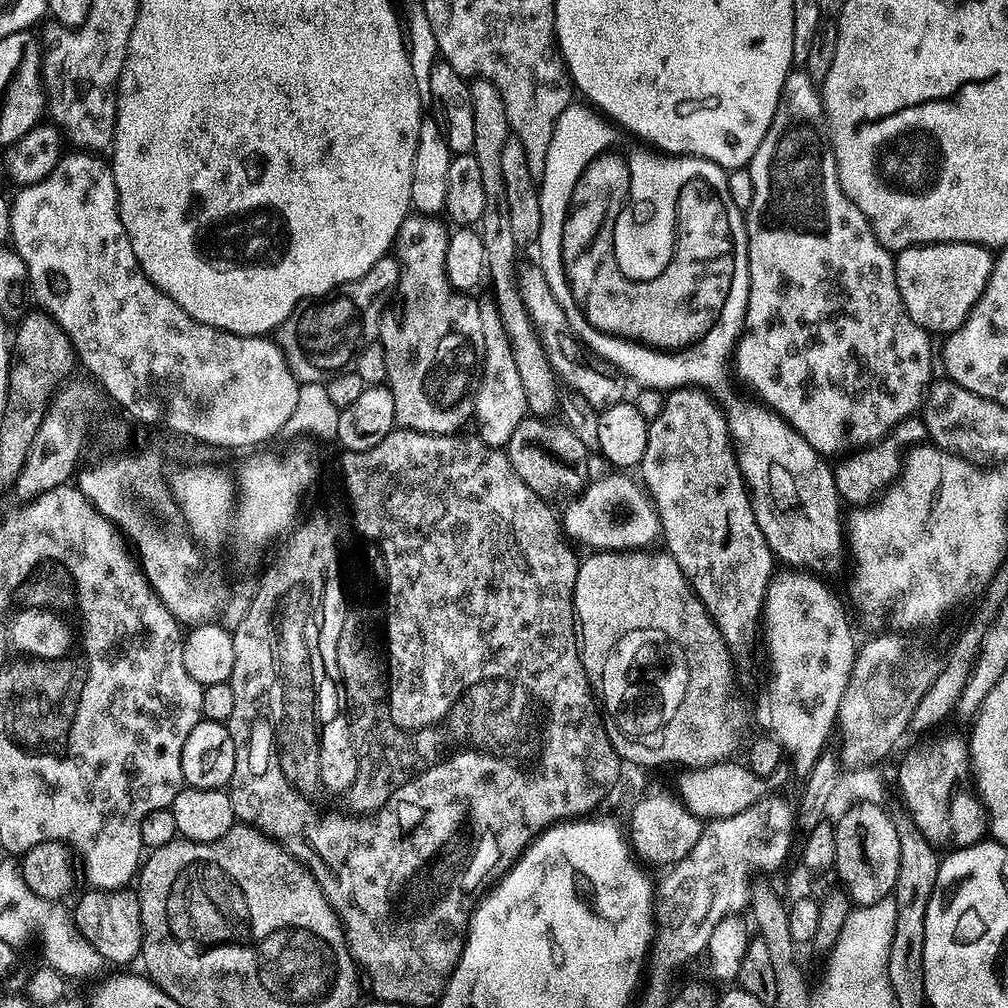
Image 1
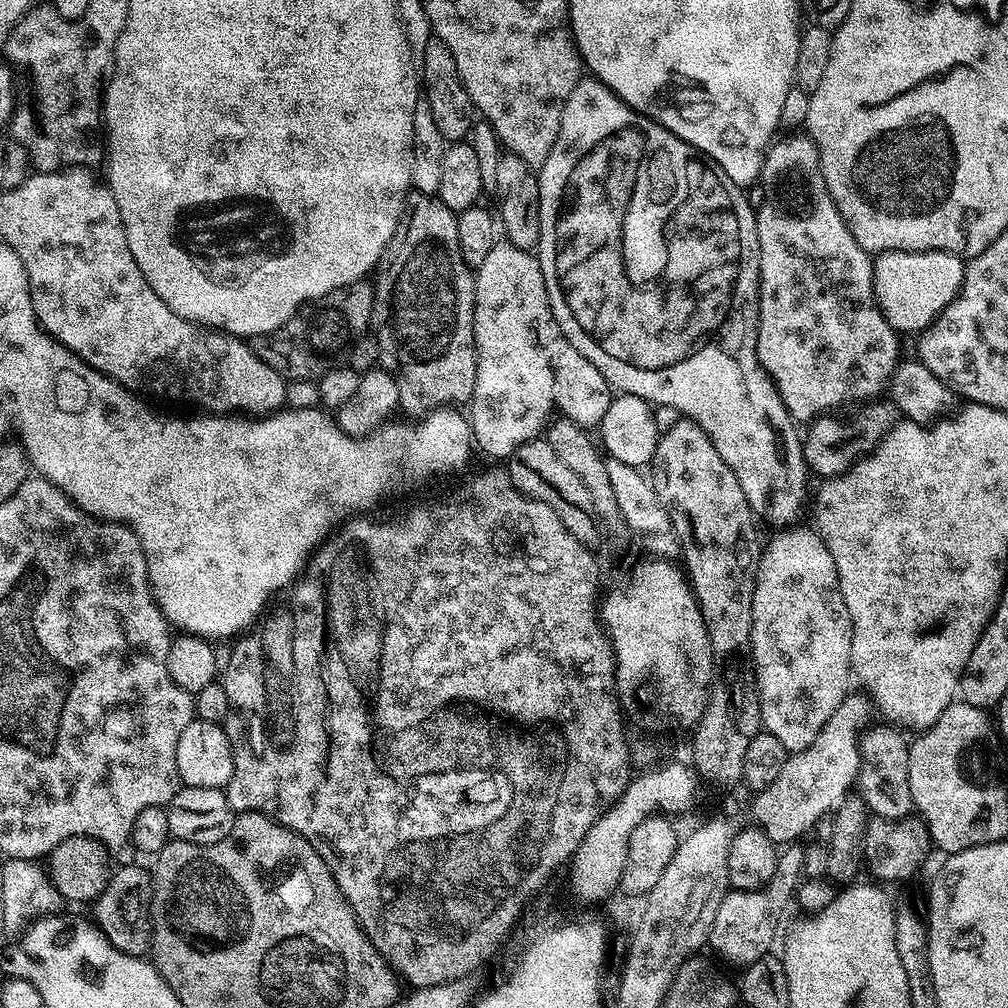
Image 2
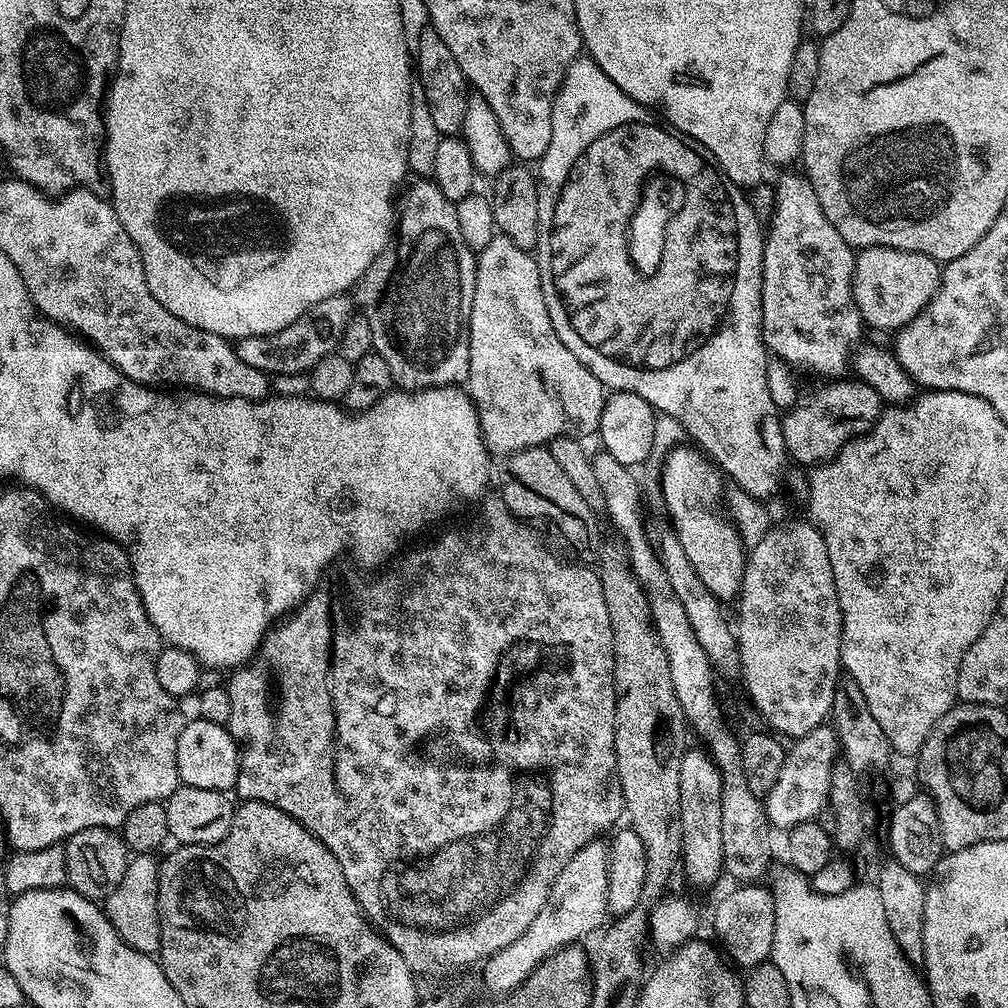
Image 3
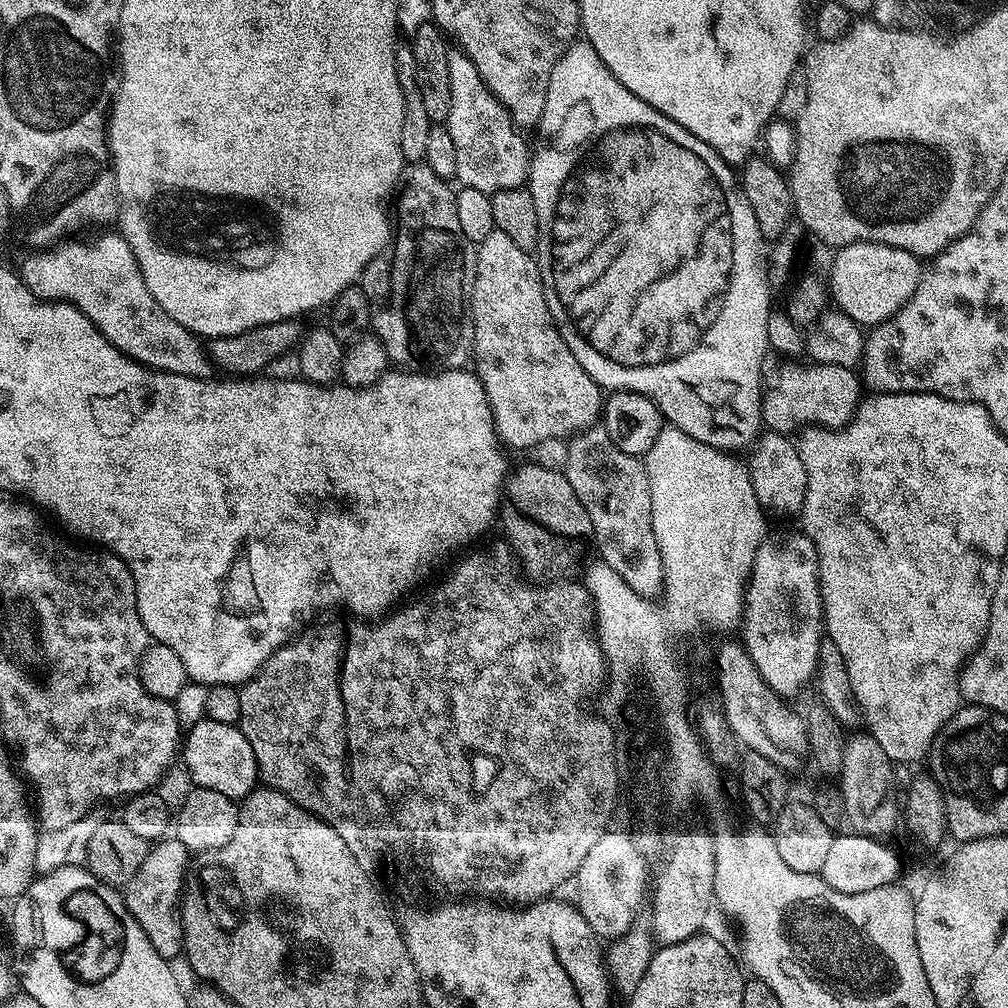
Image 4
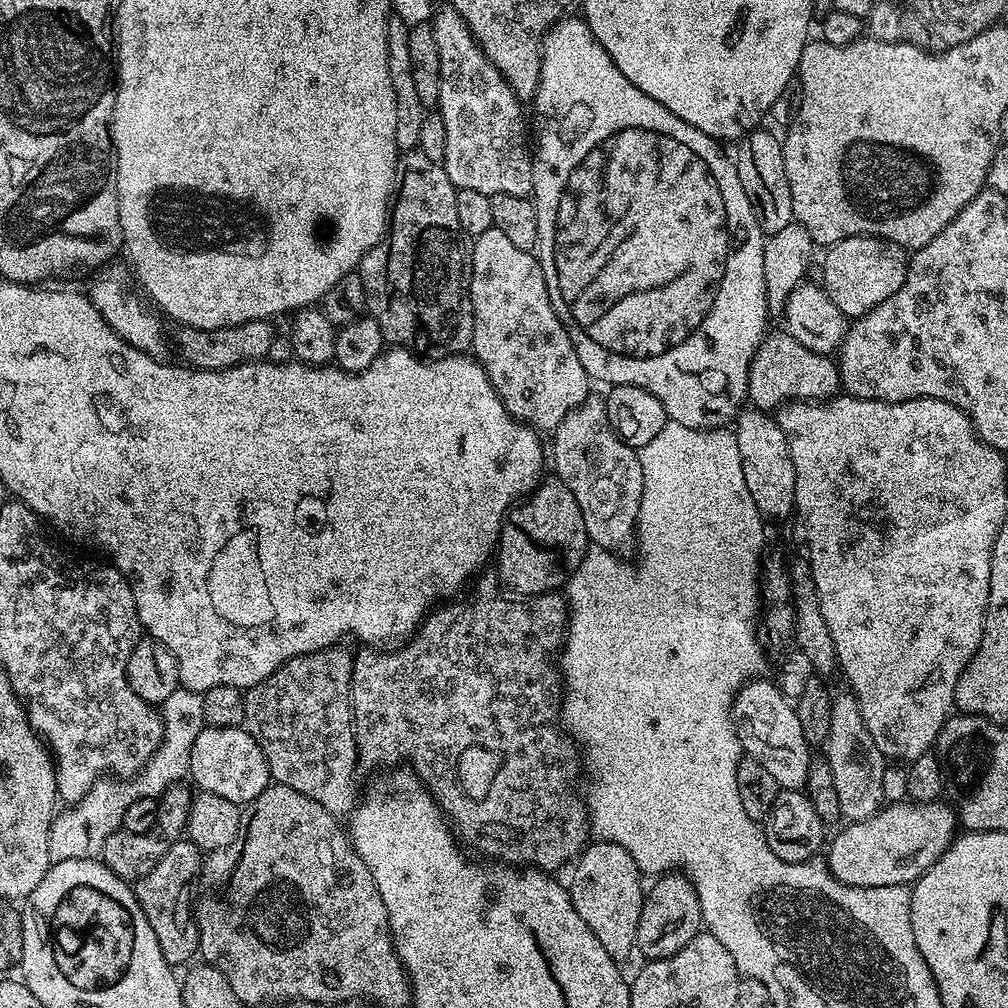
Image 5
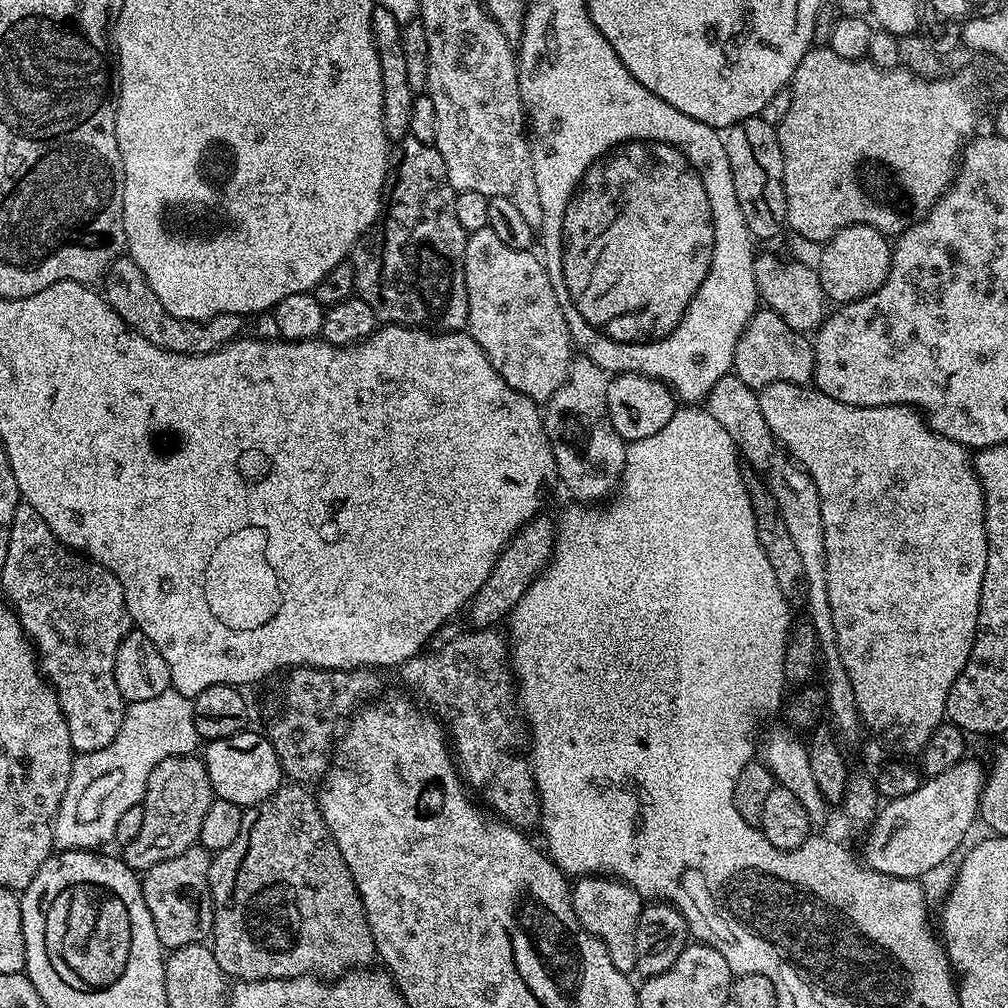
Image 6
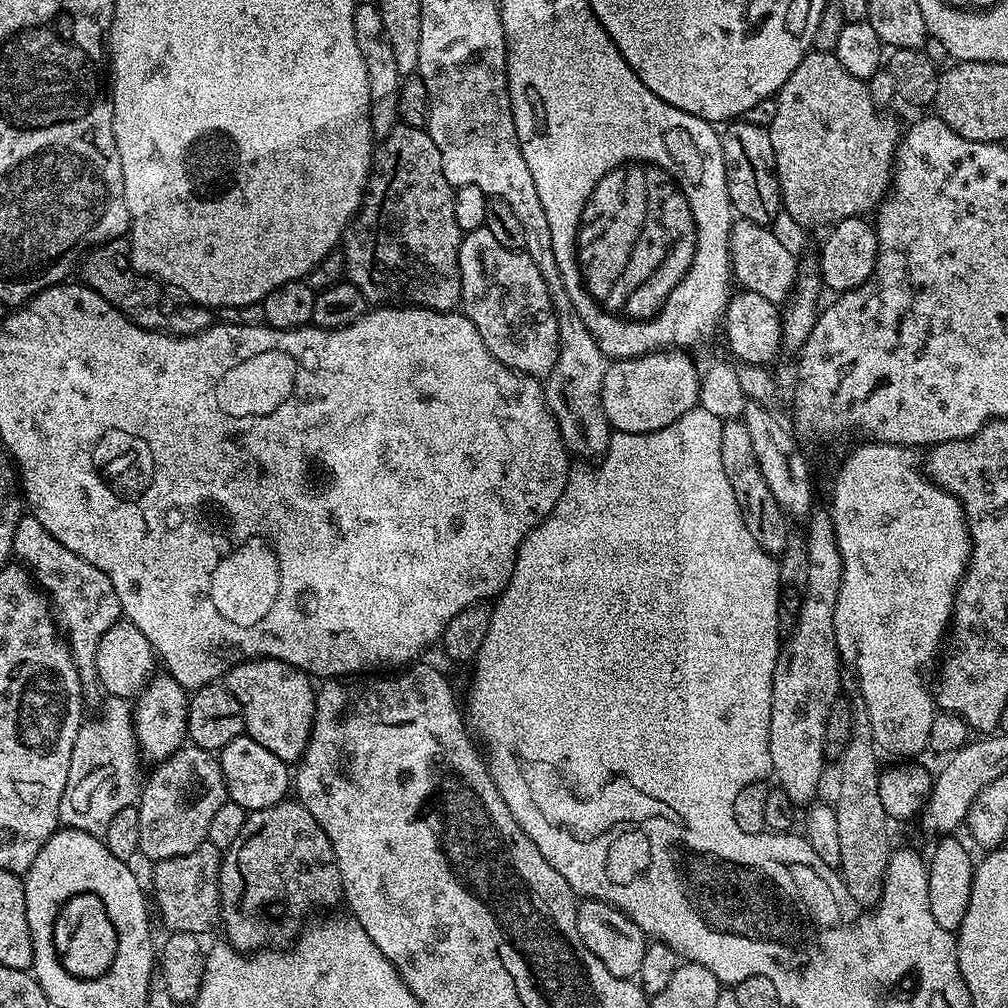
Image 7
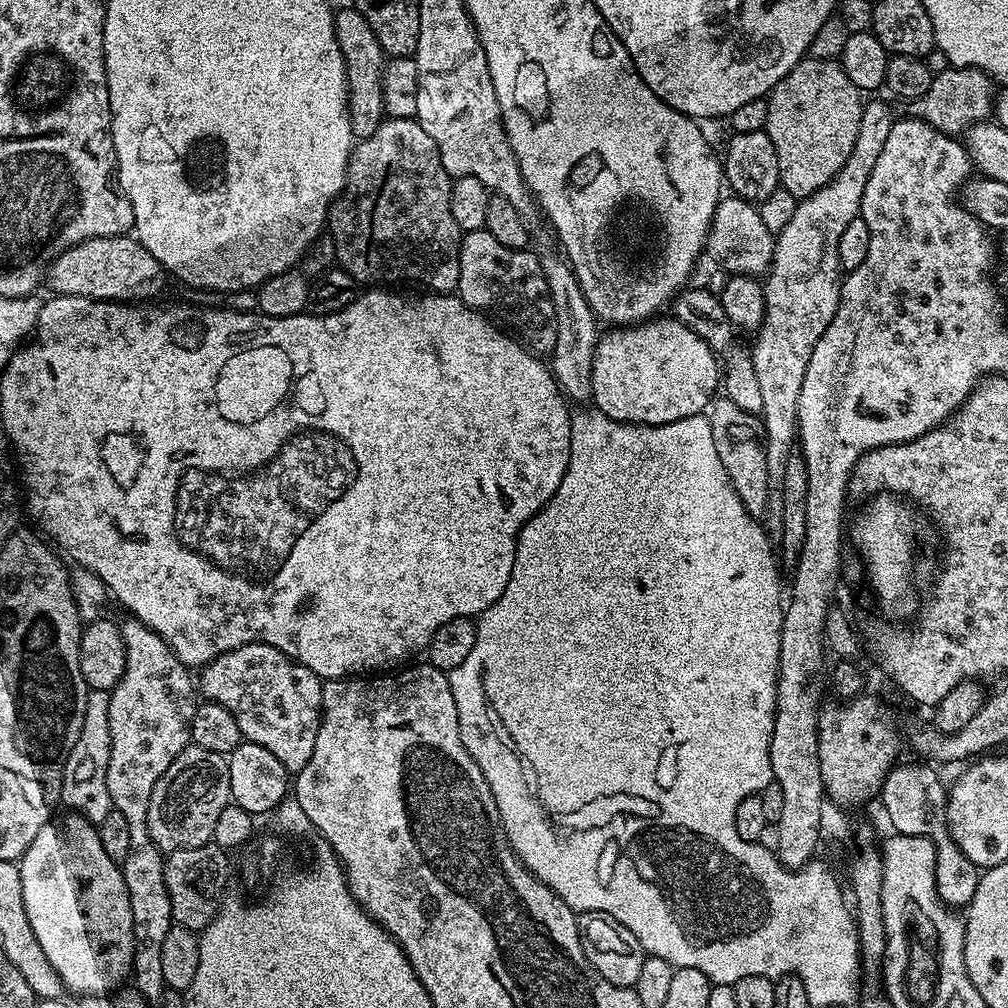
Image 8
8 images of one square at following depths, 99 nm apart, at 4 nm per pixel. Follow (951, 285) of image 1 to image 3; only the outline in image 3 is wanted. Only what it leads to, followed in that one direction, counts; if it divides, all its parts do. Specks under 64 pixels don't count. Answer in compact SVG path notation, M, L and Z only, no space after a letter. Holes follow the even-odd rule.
M870 246L856 252L856 265L852 279L854 302L864 318L865 325L872 328L892 328L899 330L907 326L934 298L940 289L941 261L921 252L907 252L890 246Z

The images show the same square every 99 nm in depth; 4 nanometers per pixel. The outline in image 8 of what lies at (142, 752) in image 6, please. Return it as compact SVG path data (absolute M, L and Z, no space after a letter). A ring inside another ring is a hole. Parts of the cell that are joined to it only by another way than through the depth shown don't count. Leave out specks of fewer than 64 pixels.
M102 690L89 691L86 698L86 714L82 718L82 730L74 750L66 758L60 804L77 816L86 817L98 825L106 814L114 811L110 790L106 790L106 768L110 766L110 718L108 717L108 693Z

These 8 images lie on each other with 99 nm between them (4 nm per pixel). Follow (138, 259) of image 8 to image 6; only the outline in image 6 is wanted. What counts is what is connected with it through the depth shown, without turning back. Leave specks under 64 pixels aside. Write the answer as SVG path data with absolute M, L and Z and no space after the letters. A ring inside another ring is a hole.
M127 254L119 256L108 267L108 273L104 275L102 281L102 295L133 332L142 334L142 338L146 338L154 346L174 354L187 356L210 354L214 350L224 348L231 340L237 339L243 333L240 331L246 324L245 317L238 314L218 314L209 320L174 318L174 314L167 312L162 302L158 302L158 294L150 290L150 282L146 282L142 270L138 270L132 257Z

